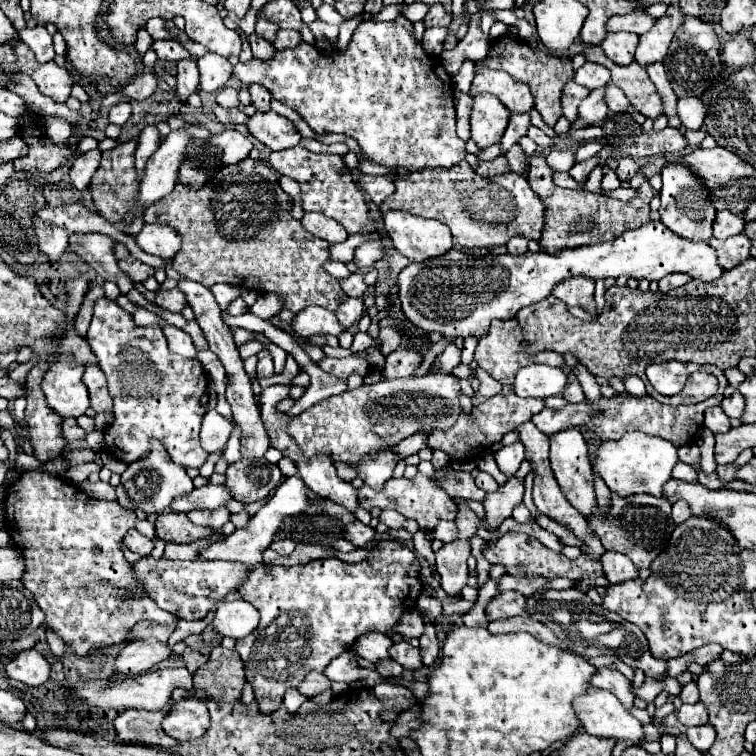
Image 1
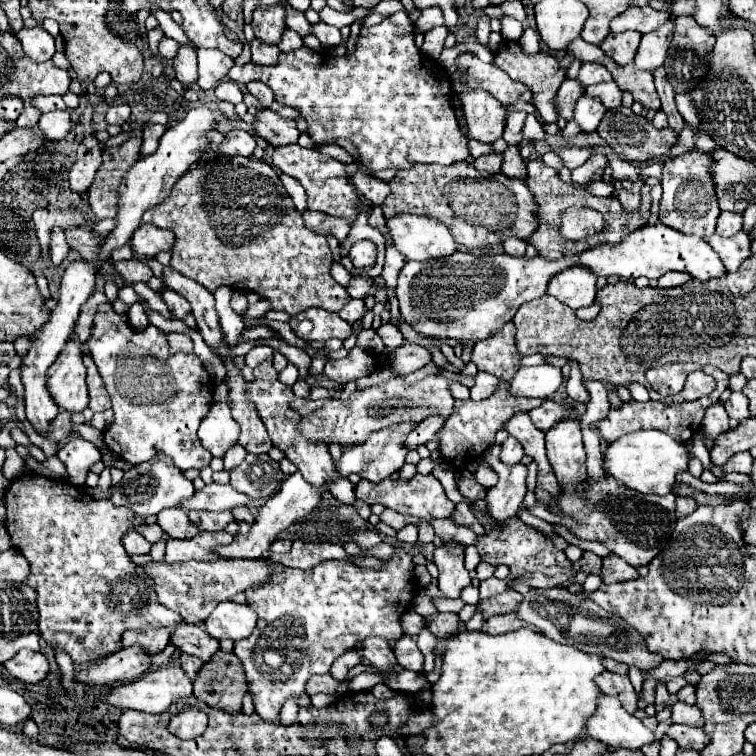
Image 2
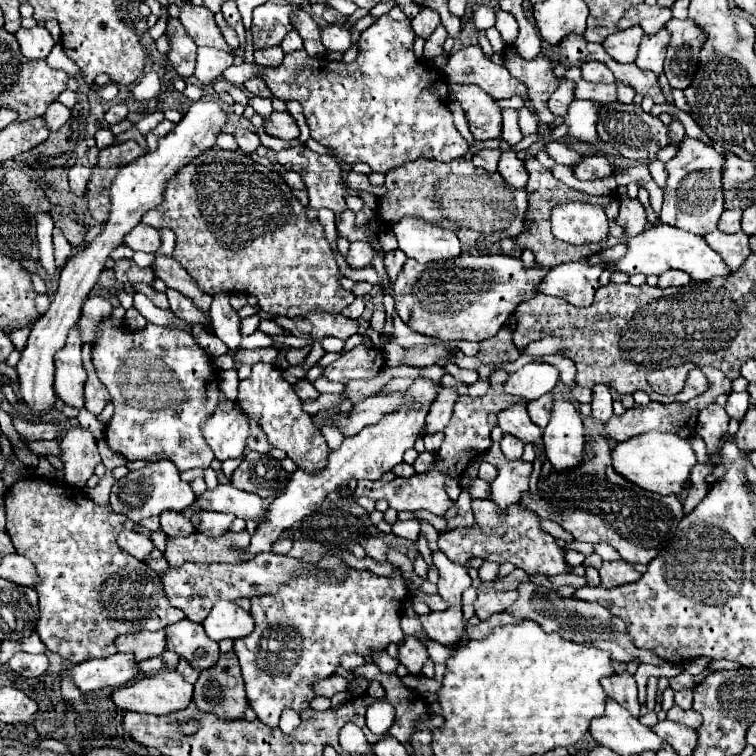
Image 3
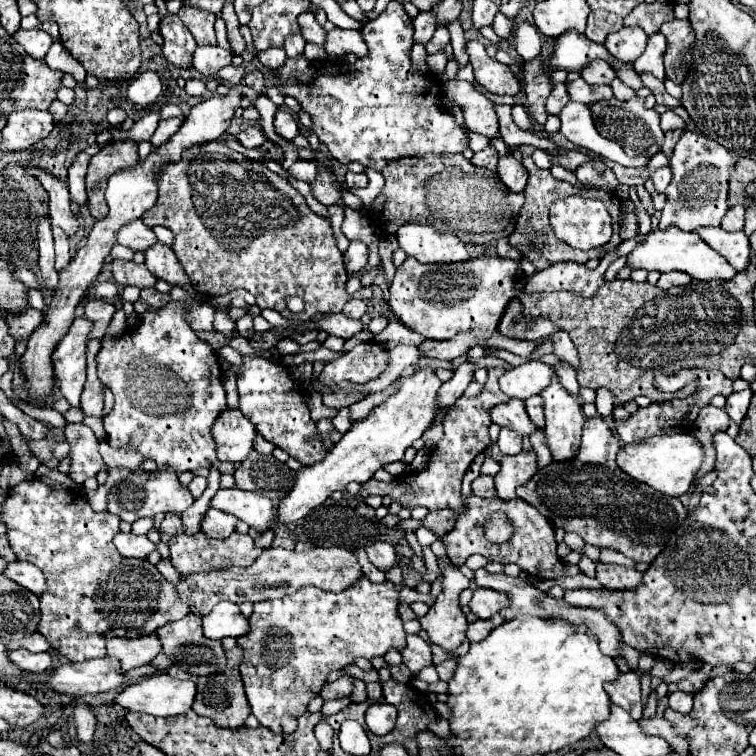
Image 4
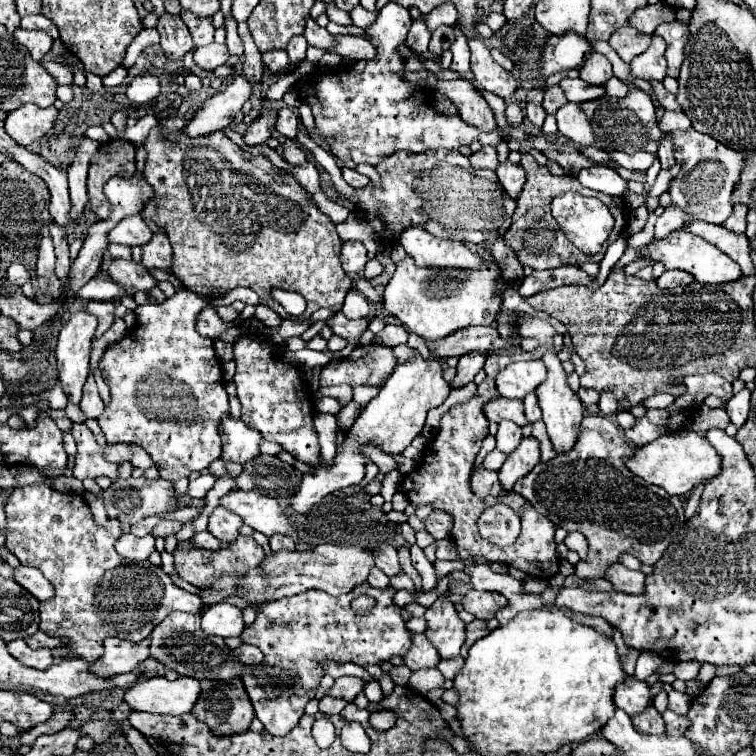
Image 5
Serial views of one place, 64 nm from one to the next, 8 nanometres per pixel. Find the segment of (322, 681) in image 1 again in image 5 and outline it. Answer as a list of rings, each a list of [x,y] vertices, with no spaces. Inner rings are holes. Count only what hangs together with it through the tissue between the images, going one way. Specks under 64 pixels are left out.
[[[338,678],[334,682],[334,686],[328,690],[328,696],[334,698],[342,698],[346,702],[354,702],[354,698],[364,690],[364,686],[368,684],[368,680],[362,678]]]

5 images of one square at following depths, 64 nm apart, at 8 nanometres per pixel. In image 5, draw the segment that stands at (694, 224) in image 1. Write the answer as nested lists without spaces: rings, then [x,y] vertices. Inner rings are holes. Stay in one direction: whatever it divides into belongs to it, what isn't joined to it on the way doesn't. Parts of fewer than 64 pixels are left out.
[[[674,130],[672,144],[674,144],[674,158],[682,166],[682,172],[672,180],[670,184],[670,196],[672,206],[664,208],[664,212],[658,216],[654,226],[654,238],[664,240],[668,232],[678,230],[684,226],[684,222],[690,220],[704,220],[712,224],[722,224],[732,214],[732,190],[738,184],[740,172],[744,168],[744,154],[736,152],[718,140],[714,140],[708,134],[696,132],[696,130]]]

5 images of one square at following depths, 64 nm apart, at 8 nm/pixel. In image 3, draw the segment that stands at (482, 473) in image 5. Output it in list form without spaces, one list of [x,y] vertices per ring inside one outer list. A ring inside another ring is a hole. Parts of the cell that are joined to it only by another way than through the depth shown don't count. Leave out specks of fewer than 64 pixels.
[[[464,472],[459,480],[459,485],[461,488],[470,490],[472,498],[490,498],[490,482],[480,480],[479,477],[476,480],[470,480]]]

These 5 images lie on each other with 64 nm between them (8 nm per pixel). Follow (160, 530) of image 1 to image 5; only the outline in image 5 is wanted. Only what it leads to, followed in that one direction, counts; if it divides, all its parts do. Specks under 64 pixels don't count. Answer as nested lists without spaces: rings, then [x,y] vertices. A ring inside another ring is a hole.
[[[160,520],[160,524],[154,526],[152,534],[166,538],[166,536],[176,534],[176,532],[180,532],[180,530],[182,530],[182,522],[176,522],[176,520]]]

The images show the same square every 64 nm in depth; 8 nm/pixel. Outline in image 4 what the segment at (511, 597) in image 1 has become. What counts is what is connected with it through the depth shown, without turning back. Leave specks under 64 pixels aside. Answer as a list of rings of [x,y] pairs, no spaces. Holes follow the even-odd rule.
[[[478,588],[474,590],[474,596],[468,604],[470,612],[476,614],[478,618],[488,620],[490,616],[494,616],[496,612],[500,612],[502,608],[508,606],[508,596],[496,590],[486,590],[486,588]]]

